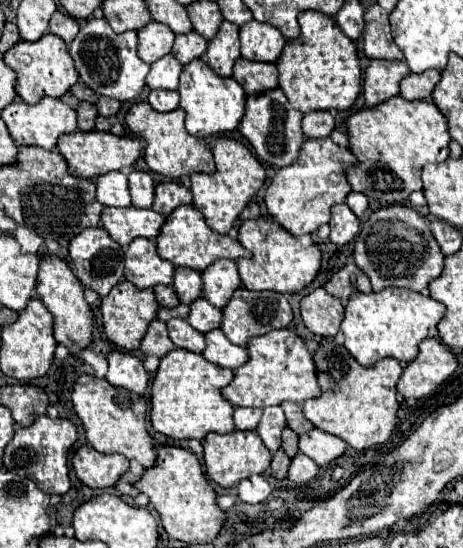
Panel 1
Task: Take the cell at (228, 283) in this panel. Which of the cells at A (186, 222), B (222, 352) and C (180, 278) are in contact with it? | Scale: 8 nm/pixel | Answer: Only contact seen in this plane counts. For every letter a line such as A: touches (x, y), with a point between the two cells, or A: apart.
A: touches (218, 259)
B: apart
C: touches (201, 283)

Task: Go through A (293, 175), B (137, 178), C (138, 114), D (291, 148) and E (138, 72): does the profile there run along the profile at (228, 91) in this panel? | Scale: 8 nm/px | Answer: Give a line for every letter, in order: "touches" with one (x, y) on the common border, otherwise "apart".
A: apart
B: apart
C: touches (185, 128)
D: touches (243, 114)
E: apart

